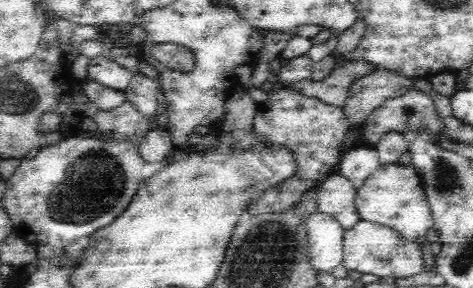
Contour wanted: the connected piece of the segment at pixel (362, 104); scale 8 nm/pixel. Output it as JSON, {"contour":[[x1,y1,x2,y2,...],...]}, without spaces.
{"contour":[[374,67,349,83,342,109,352,126,362,124,386,101,419,91,416,81,425,78,428,80,429,76,408,76,400,70]]}

